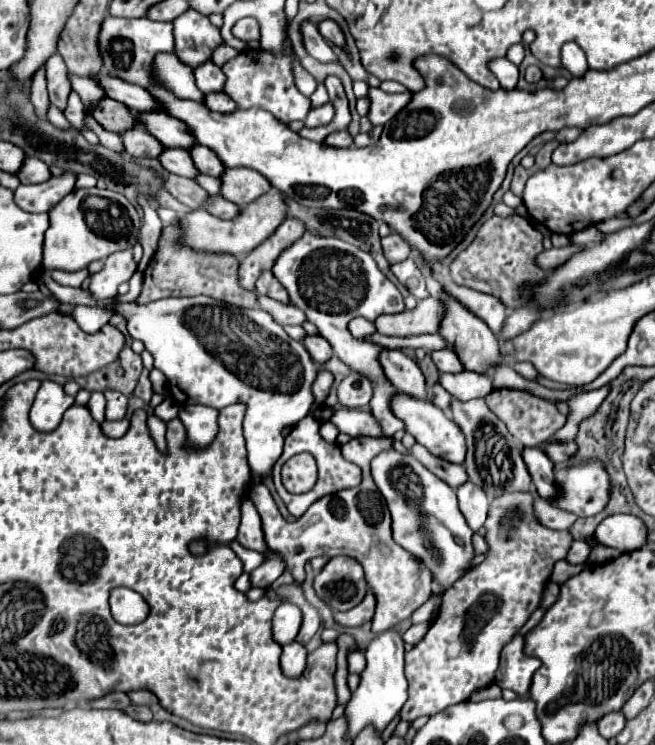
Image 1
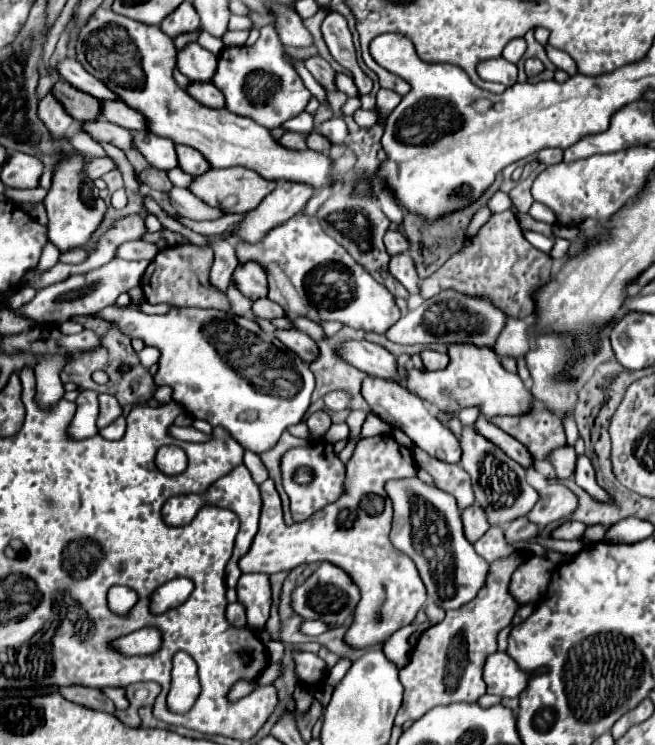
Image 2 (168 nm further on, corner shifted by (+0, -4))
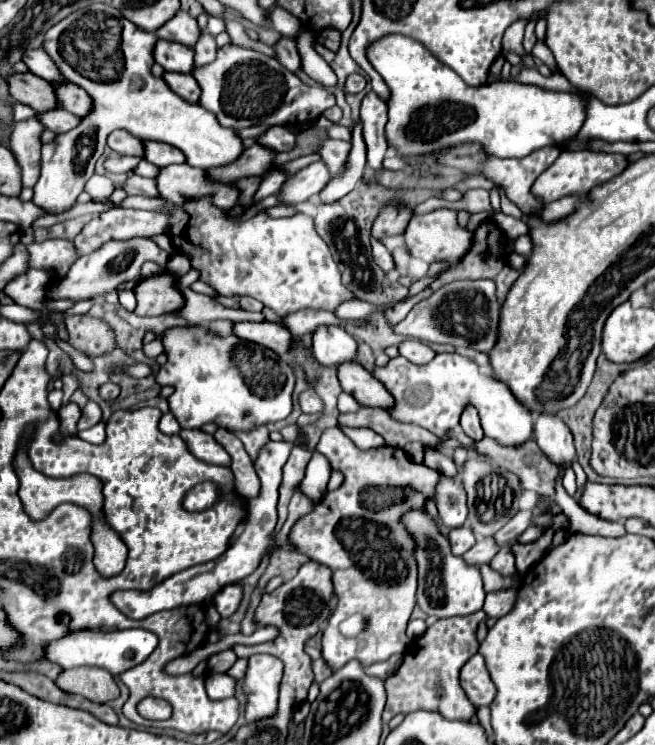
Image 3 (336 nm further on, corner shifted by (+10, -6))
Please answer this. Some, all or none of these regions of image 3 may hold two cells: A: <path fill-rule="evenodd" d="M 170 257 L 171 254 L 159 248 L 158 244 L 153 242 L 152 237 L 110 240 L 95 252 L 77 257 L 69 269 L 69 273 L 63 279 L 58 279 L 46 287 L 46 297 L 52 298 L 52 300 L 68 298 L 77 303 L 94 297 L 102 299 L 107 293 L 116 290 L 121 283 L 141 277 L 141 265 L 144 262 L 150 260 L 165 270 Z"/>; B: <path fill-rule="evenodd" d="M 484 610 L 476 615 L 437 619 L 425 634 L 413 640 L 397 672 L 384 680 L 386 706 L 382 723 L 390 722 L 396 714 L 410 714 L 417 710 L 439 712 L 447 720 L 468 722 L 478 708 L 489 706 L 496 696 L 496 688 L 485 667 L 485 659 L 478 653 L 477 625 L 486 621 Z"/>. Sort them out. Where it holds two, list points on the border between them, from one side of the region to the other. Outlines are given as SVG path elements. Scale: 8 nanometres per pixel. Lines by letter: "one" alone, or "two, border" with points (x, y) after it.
A: one
B: two, border (477, 653), (460, 668), (458, 674), (460, 687), (466, 697), (477, 708)

